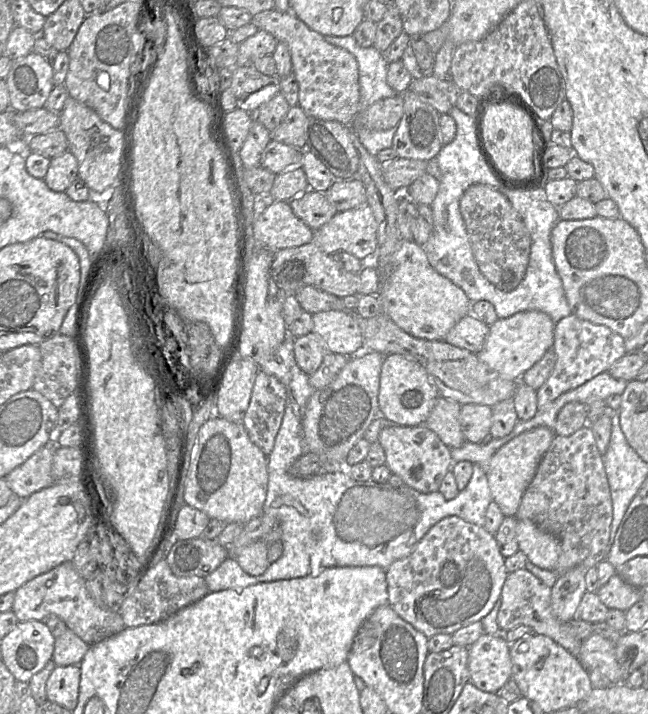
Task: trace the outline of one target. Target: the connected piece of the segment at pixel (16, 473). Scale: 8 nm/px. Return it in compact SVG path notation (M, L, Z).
M42 446L23 464L4 477L14 496L25 500L34 492L54 483L52 461L55 446Z

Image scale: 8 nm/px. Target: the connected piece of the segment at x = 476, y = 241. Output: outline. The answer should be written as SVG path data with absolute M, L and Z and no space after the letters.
M485 184L470 185L460 198L459 209L481 273L499 290L514 290L525 276L531 245L530 234L517 211L504 194Z

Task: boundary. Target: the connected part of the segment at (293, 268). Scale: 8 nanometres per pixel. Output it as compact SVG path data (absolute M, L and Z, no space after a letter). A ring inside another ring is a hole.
M314 242L276 251L270 273L275 283L287 293L287 296L295 295L300 288L308 285L339 298L357 295L359 288L358 273L346 271L341 262L335 260L332 255L326 254Z

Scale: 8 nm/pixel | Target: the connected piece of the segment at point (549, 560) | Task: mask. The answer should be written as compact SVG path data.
M518 520L516 539L521 550L529 561L536 566L552 570L561 552L559 539L541 530L530 520Z

